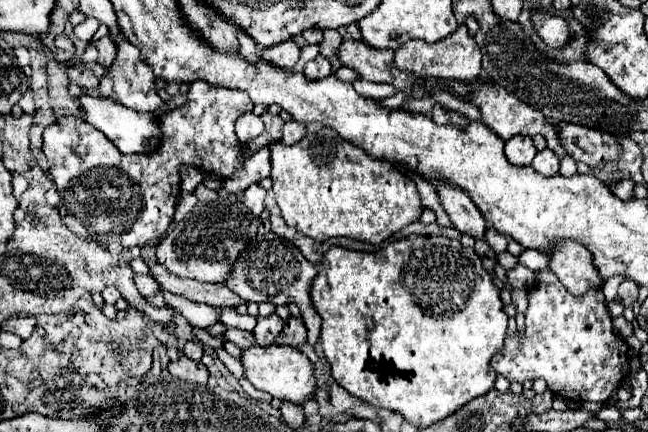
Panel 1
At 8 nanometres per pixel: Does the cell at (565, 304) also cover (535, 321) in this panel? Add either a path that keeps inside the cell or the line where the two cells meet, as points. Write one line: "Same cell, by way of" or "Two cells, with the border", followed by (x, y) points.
Same cell, by way of (538, 323)

